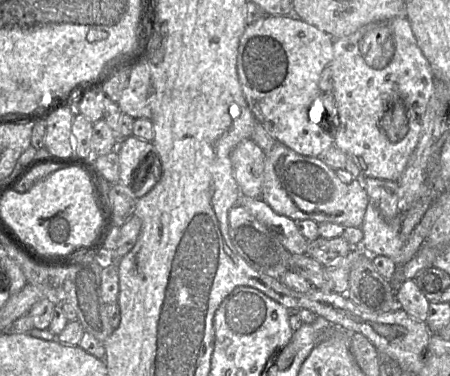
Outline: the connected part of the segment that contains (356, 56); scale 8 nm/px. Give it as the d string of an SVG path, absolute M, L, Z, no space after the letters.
M395 17L391 20L380 20L360 27L351 35L333 40L333 58L324 68L320 77L320 97L326 111L329 113L327 124L337 128L334 145L343 153L350 157L358 166L363 177L373 177L398 181L401 177L408 160L414 151L420 137L422 118L426 112L429 100L434 91L434 74L430 63L418 46L417 40L413 34L411 25L407 17Z

